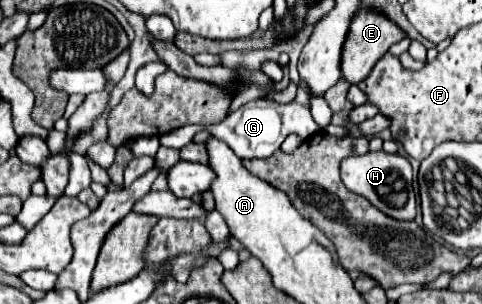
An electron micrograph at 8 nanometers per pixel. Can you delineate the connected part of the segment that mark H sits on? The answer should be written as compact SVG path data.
M367 152L363 156L349 156L341 162L341 180L343 184L355 192L365 196L373 206L381 212L389 214L391 218L399 220L413 220L416 217L416 199L412 186L413 169L409 160L399 154Z

